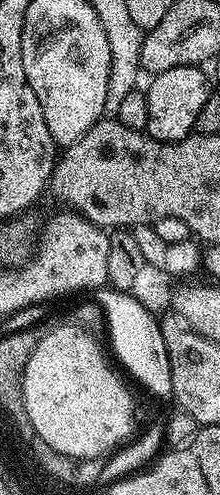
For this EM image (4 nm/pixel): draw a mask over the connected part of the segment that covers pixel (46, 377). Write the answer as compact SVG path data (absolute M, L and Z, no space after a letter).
M72 324L49 327L24 371L24 405L34 431L54 451L76 460L107 457L133 435L133 393L128 393L96 344L91 331Z

